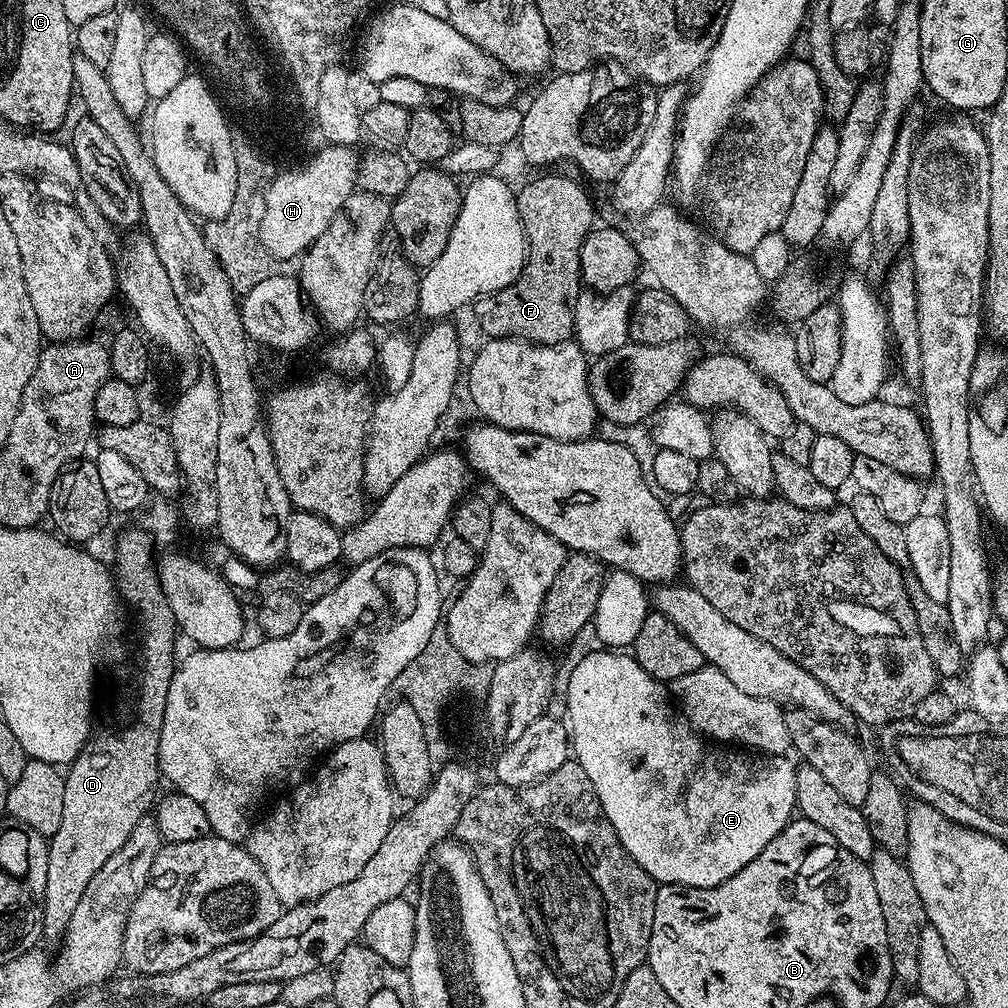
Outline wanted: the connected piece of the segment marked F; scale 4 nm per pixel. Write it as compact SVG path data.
M540 176L532 180L521 192L517 191L514 202L518 206L520 227L528 241L526 259L520 276L513 284L497 292L490 292L475 301L476 320L488 338L528 340L531 344L561 344L574 336L576 300L582 291L580 279L580 251L582 242L592 231L592 200L584 188L568 176Z

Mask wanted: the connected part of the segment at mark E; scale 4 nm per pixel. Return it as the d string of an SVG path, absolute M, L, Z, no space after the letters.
M616 650L599 651L582 657L573 666L572 673L568 676L568 716L566 715L566 720L570 725L571 751L574 753L575 760L582 766L582 770L586 770L586 778L590 778L598 794L598 802L602 806L605 818L610 822L610 826L614 826L622 846L632 855L634 862L638 862L638 866L642 866L646 874L654 877L657 885L681 884L684 888L713 888L726 882L726 878L738 874L742 866L754 862L754 858L758 858L758 854L762 854L762 850L766 850L766 846L770 846L772 839L793 819L797 811L796 791L794 790L796 764L788 761L787 755L753 754L748 750L737 750L732 746L721 746L719 743L709 742L684 719L683 715L674 711L669 689L659 680L654 679L641 666L635 655L624 656L628 654L621 654Z

